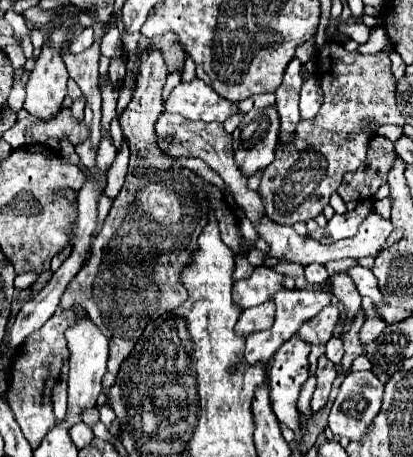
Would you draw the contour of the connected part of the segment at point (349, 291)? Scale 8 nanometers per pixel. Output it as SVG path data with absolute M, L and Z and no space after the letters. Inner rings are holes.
M340 271L340 273L334 273L330 275L330 283L332 283L332 293L346 305L348 309L348 321L342 329L342 333L348 331L350 327L350 321L356 317L356 313L360 311L360 303L362 303L362 295L358 293L352 277L346 273L346 271Z

